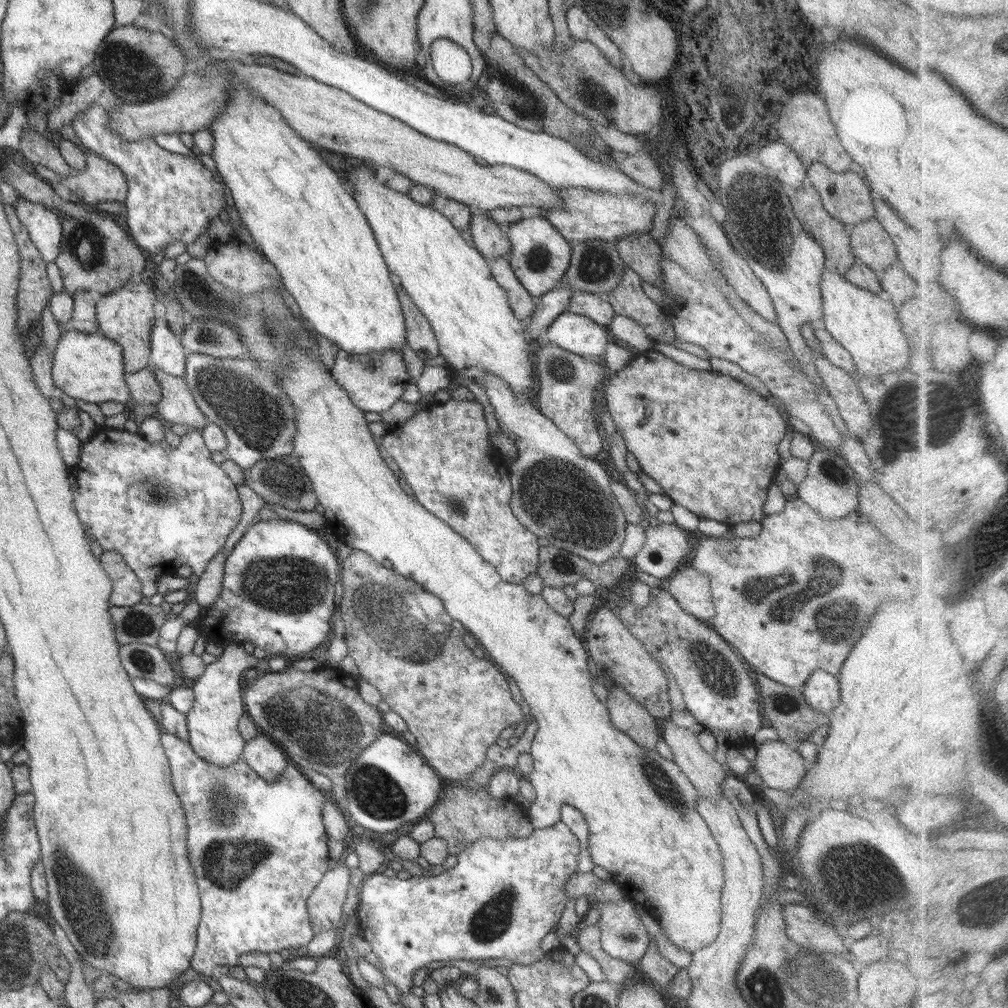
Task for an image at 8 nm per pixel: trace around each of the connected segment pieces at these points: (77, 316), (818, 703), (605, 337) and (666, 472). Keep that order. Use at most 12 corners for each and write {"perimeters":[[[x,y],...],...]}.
{"perimeters":[[[101,294],[72,295],[66,330],[98,333],[96,303]],[[815,670],[800,691],[824,714],[841,702],[838,677]],[[568,310],[542,339],[588,359],[615,341],[607,327]],[[658,347],[602,386],[673,504],[760,523],[790,426]]]}

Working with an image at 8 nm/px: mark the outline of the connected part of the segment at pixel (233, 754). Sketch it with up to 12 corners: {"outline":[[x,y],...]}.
{"outline":[[240,642],[194,681],[192,750],[214,766],[243,758],[240,678],[260,664]]}

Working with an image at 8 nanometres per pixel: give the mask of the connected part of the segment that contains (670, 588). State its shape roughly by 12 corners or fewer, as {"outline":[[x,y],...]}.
{"outline":[[687,566],[661,585],[702,622],[717,613],[710,576]]}

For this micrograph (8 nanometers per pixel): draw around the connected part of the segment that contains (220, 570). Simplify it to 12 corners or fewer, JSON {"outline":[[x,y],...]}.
{"outline":[[222,549],[199,577],[194,602],[202,610],[222,592]]}

